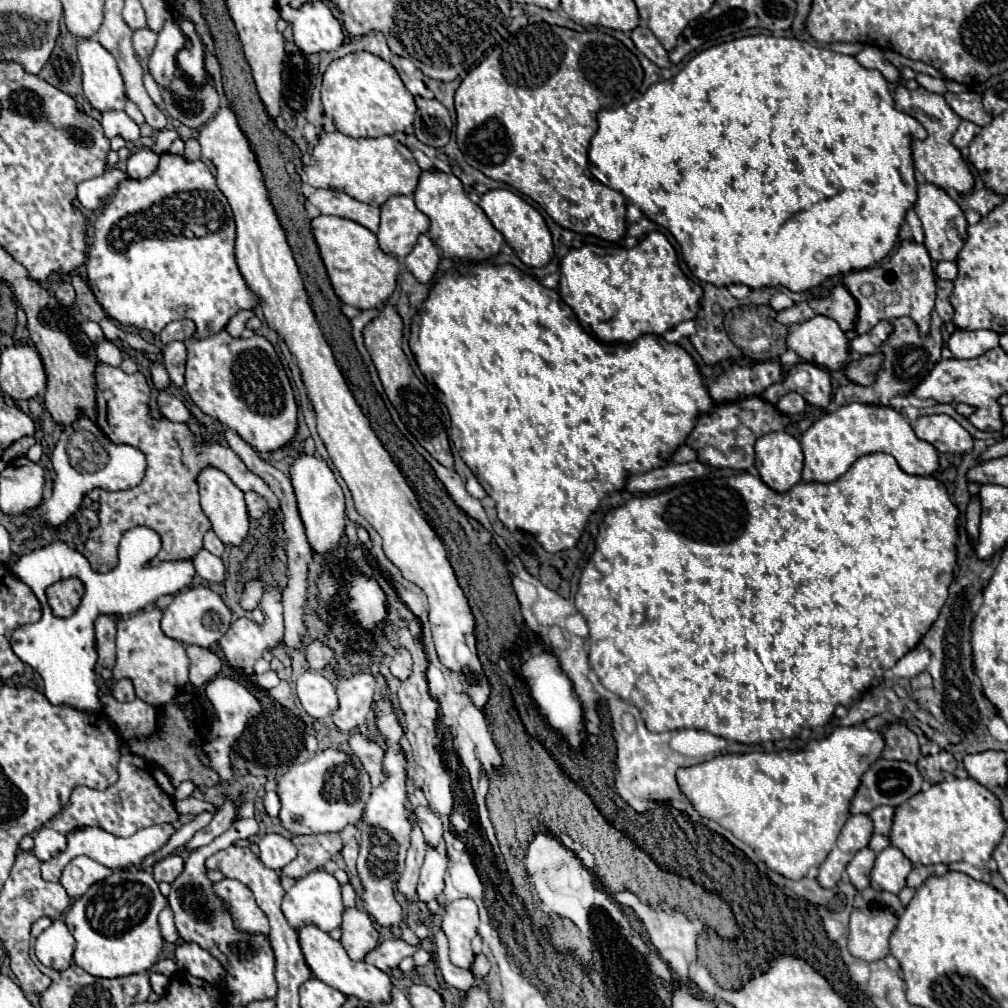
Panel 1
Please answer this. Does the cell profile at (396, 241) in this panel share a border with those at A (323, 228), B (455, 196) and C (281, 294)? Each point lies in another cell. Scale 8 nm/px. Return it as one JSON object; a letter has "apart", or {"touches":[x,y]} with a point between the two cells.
{"A":{"touches":[384,251]},"B":{"touches":[421,211]},"C":"apart"}

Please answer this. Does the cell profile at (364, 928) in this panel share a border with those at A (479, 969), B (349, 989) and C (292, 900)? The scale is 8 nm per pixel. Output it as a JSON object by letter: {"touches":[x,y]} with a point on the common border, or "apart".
{"A":"apart","B":{"touches":[347,953]},"C":{"touches":[341,918]}}

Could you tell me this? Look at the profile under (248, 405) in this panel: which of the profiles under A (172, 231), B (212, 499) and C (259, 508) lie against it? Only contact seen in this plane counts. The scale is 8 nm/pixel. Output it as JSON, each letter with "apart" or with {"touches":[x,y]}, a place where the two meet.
{"A":{"touches":[193,326]},"B":"apart","C":"apart"}

